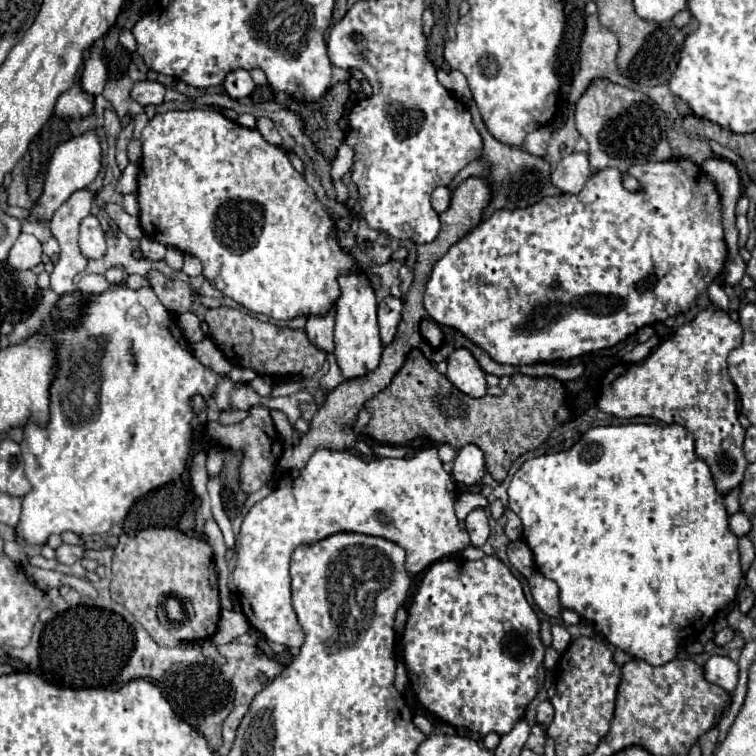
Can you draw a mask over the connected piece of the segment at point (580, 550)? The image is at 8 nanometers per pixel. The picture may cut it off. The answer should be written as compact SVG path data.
M620 424L620 426L600 426L590 428L570 450L558 454L544 454L526 460L520 470L514 474L508 486L508 508L518 514L524 526L524 540L534 554L536 568L554 580L560 588L560 604L566 610L574 610L582 616L582 620L590 622L596 632L604 634L606 640L624 650L626 654L646 660L652 666L662 666L668 660L674 660L682 642L696 638L712 620L712 616L730 604L736 596L742 570L740 570L740 554L738 554L738 538L728 530L728 514L724 508L722 496L716 492L710 468L702 462L694 452L692 434L680 426L660 426L660 424Z

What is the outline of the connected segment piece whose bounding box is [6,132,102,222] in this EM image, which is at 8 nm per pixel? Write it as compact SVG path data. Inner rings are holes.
M86 132L82 136L76 136L68 142L64 142L62 146L58 146L50 158L48 170L46 170L46 178L44 178L44 190L42 196L38 198L38 202L32 208L8 208L6 212L10 216L16 216L20 220L28 220L28 222L50 222L54 212L70 198L72 192L86 188L100 170L100 162L102 162L102 148L100 142L96 138L94 132Z

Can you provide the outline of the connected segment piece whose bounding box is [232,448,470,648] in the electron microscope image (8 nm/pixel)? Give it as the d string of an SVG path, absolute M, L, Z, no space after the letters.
M320 448L306 464L304 470L288 470L278 476L276 490L256 502L244 522L238 536L236 550L236 590L240 594L242 612L248 622L262 632L268 640L284 644L288 648L300 648L304 644L304 632L298 624L290 598L290 556L300 544L310 544L332 536L336 532L362 532L370 536L382 536L400 544L406 550L406 570L420 574L436 560L456 554L470 544L468 532L460 528L454 514L456 484L452 476L442 468L436 448L426 448L412 458L374 458L364 461L350 452L334 452Z

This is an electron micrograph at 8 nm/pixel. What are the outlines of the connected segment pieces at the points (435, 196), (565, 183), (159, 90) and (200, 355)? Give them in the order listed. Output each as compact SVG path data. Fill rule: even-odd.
M440 186L432 192L432 206L436 212L444 212L450 206L450 188Z
M584 152L564 156L550 176L550 182L566 194L578 194L590 178L590 164Z
M136 82L132 90L132 98L142 106L160 104L164 100L164 94L166 94L166 88L160 82Z
M204 336L200 342L190 342L192 354L210 370L214 370L216 374L224 374L228 376L232 370L232 364L224 358L224 354L220 352L220 348L214 344L212 338Z

